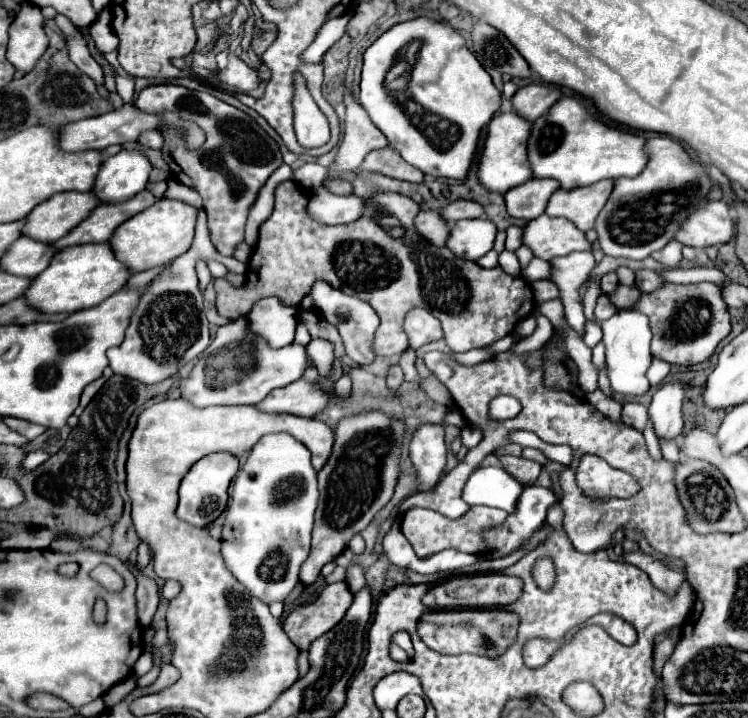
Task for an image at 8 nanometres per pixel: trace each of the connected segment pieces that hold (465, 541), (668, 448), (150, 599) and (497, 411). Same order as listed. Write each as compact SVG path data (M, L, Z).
M472 506L464 516L456 518L456 520L430 512L430 510L414 508L412 512L406 512L402 516L402 532L414 548L418 558L428 558L446 548L454 548L454 550L468 554L480 554L484 550L484 544L480 540L480 530L484 530L492 524L500 524L500 522L504 522L504 518L506 518L504 510L488 506Z
M660 440L660 446L662 446L662 456L666 458L666 460L670 460L670 462L674 462L674 464L678 464L680 462L680 448L678 448L678 444L676 442L668 442L668 440Z
M136 574L136 582L138 582L138 590L136 590L138 616L140 616L140 624L146 628L158 608L158 584L146 574Z
M498 396L498 400L492 400L490 414L494 420L508 420L520 412L520 402L512 396Z

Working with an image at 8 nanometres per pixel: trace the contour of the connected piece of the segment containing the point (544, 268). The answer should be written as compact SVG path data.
M534 258L528 268L524 270L524 278L528 282L534 282L534 280L542 280L542 278L550 278L550 262L546 260L540 260L540 258Z

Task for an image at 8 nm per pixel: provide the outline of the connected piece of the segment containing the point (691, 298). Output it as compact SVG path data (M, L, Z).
M700 282L700 284L662 284L660 288L652 290L650 296L642 292L636 306L632 310L638 310L650 318L650 330L652 330L652 356L660 358L668 364L676 366L692 366L708 360L722 338L730 334L730 312L720 296L720 288L712 282Z

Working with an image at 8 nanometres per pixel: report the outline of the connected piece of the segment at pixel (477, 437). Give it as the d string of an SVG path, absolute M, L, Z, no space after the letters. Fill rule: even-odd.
M464 426L462 432L460 432L460 438L462 438L462 446L466 446L470 450L470 448L474 448L482 440L482 434L480 434L480 428Z

